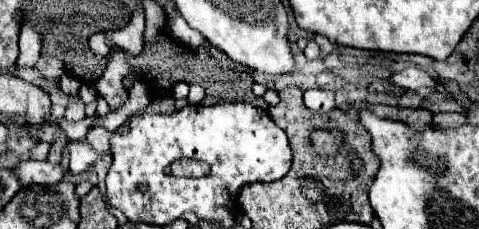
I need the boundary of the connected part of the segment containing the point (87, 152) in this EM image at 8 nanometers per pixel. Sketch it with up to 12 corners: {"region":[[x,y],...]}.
{"region":[[69,141],[69,173],[79,175],[99,159],[85,141]]}

